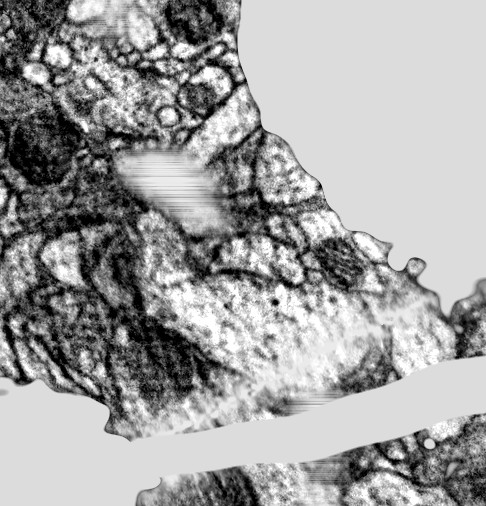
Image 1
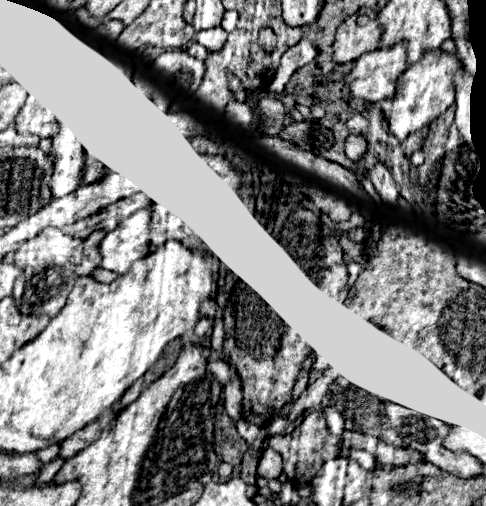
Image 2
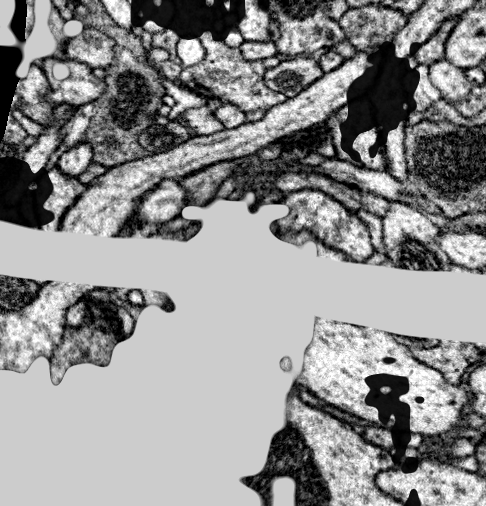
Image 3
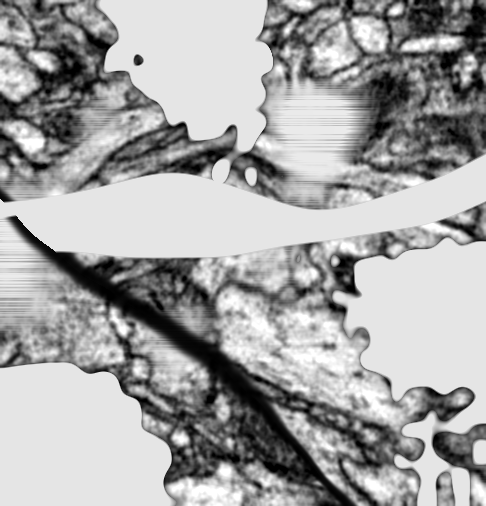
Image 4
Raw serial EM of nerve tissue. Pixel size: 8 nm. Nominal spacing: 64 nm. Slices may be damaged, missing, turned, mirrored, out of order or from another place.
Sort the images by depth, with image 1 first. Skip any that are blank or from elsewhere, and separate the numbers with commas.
1, 3, 2, 4

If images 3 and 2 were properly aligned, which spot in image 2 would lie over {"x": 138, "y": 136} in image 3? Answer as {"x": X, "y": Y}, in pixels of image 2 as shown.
{"x": 331, "y": 135}

